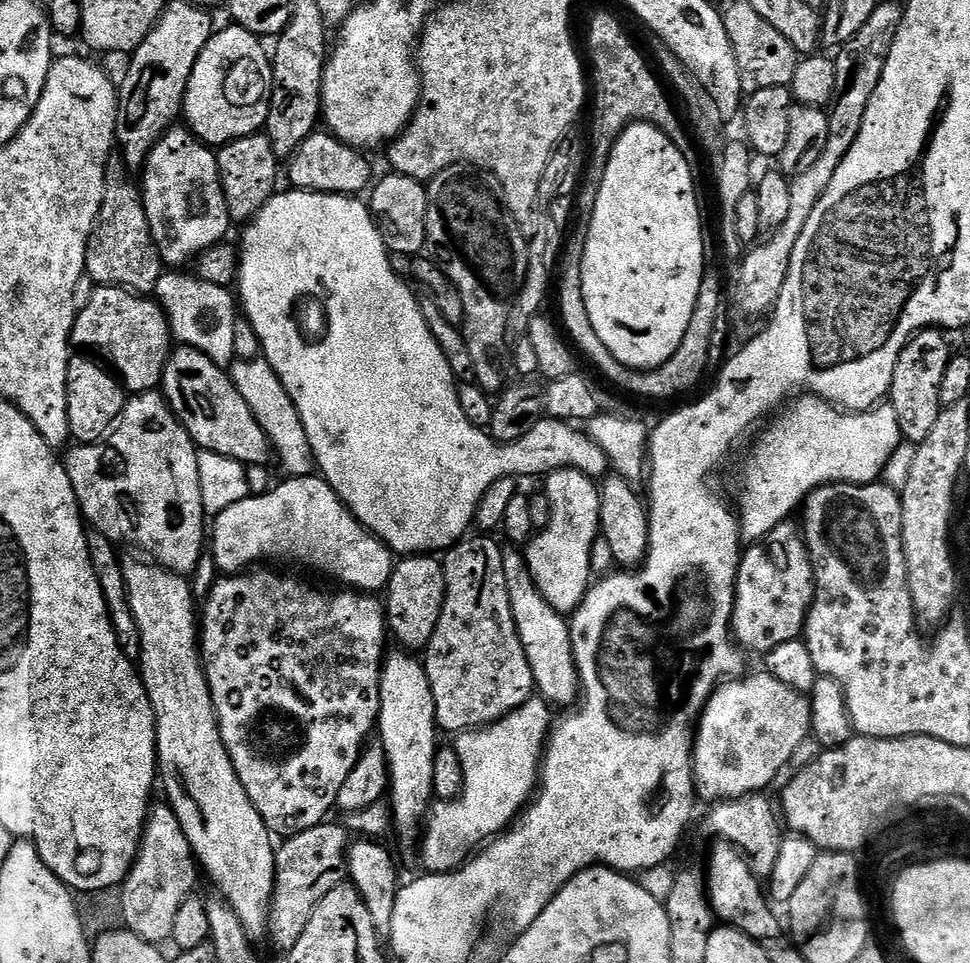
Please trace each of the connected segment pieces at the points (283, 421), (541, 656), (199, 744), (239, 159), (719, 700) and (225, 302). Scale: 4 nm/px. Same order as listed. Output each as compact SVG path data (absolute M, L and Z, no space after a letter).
M263 358L236 360L233 365L230 375L234 386L238 394L246 398L246 406L250 406L254 418L258 418L262 430L268 436L275 459L280 459L280 464L284 467L283 475L288 478L313 475L317 471L316 459L312 456L305 426L290 394L286 394L286 386L282 386L278 374L274 374L268 361Z
M512 546L505 547L502 570L506 570L510 610L516 619L518 638L522 638L522 650L526 650L526 662L530 662L530 670L534 674L535 691L549 705L571 705L578 692L578 677L572 649L572 630L565 613L559 612L557 608L550 606L550 602L546 602L546 598L542 598L528 574L528 561L523 551Z
M140 560L134 561L133 564L130 564L130 562L125 563L124 577L126 578L126 590L128 591L130 610L134 610L134 622L138 622L138 630L140 631L138 671L141 678L144 679L144 685L146 686L148 697L154 706L154 714L156 715L156 759L158 761L158 776L162 781L162 788L164 784L165 794L168 795L166 797L166 803L168 807L174 810L174 814L178 814L178 822L182 822L182 830L190 842L192 853L195 854L203 875L205 872L216 883L215 891L223 896L226 903L236 911L238 918L242 922L242 926L246 930L246 934L252 937L253 941L260 942L260 939L263 936L267 937L270 932L272 892L276 888L276 848L274 847L274 843L272 844L274 836L273 833L269 832L266 822L262 818L262 814L258 814L254 802L250 802L250 798L246 794L246 790L234 770L234 762L230 762L230 754L222 742L222 734L216 721L214 702L208 689L208 679L204 676L204 666L200 655L200 645L198 643L198 604L192 595L192 585L183 575L170 572L168 569L161 568L152 562L147 563L143 564Z
M257 134L230 141L216 152L216 161L220 171L220 185L228 207L229 221L253 220L277 191L276 167L278 167L278 161L267 135Z
M760 670L757 676L748 675L723 681L700 713L692 742L692 779L701 801L737 800L739 796L763 793L764 787L791 765L794 749L811 733L812 701L805 693L778 682L767 670Z
M178 270L161 273L154 293L163 306L171 324L173 337L184 346L202 350L216 365L226 368L236 357L234 350L234 322L238 306L233 293L212 282L203 282L194 274L180 274Z

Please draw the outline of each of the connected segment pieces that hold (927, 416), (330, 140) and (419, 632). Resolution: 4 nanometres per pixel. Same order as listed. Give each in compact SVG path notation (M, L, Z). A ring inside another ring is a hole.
M935 326L923 328L901 350L898 362L894 366L890 403L894 415L898 418L901 437L913 445L920 444L922 438L930 434L942 407L942 378L946 375L946 366L954 355L953 349L948 349L948 340L944 336L947 335Z
M317 130L298 146L298 150L287 161L288 180L293 189L302 192L331 192L338 196L355 197L364 187L373 183L372 168L363 151L351 148L327 130Z
M408 554L395 561L392 576L386 589L386 615L388 631L404 650L427 649L430 638L442 618L442 606L446 598L446 574L444 565L432 554Z

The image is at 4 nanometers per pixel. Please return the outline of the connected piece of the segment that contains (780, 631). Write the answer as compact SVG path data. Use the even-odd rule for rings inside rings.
M792 522L779 524L764 539L749 543L740 557L740 569L736 575L736 601L732 611L732 634L736 643L749 653L766 654L782 642L801 639L808 607L812 605L813 591L812 559L797 525L795 528Z

